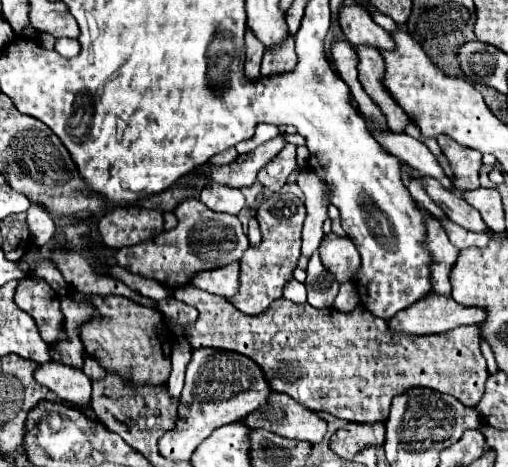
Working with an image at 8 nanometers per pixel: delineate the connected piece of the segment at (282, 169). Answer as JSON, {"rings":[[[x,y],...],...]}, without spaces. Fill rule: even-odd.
{"rings":[[[285,146],[257,176],[257,180],[271,192],[279,192],[281,186],[293,172],[301,172],[303,168],[297,164],[295,146]]]}

